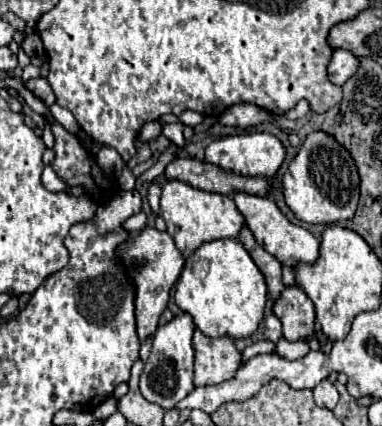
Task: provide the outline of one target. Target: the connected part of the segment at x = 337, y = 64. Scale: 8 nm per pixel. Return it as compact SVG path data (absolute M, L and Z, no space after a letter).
M334 50L328 66L328 78L334 84L342 86L350 76L354 76L354 72L358 72L358 58L346 50Z

